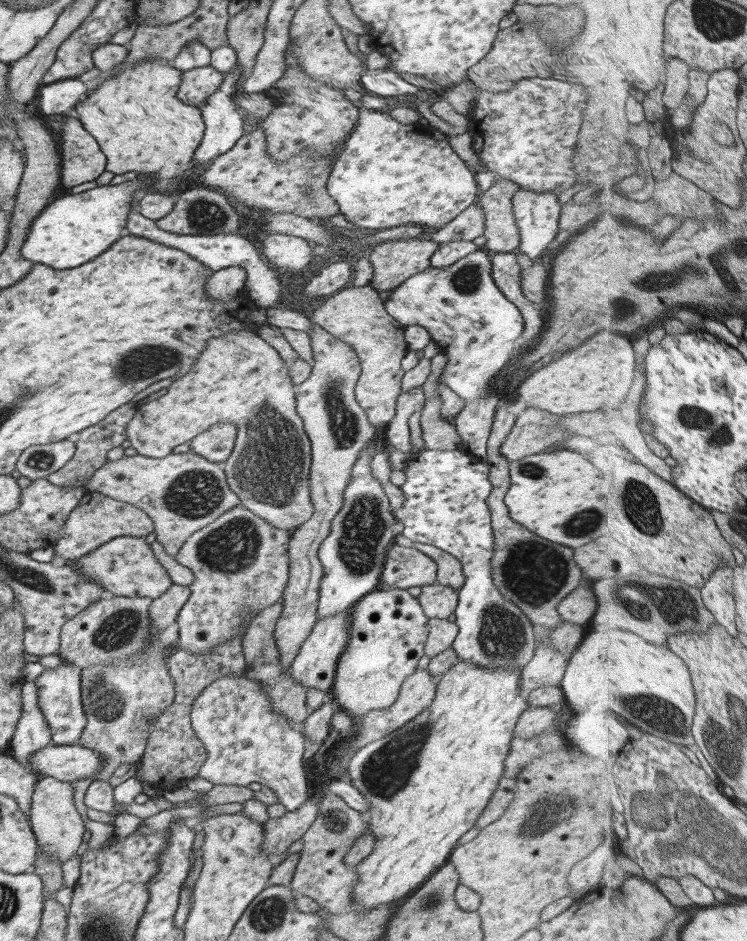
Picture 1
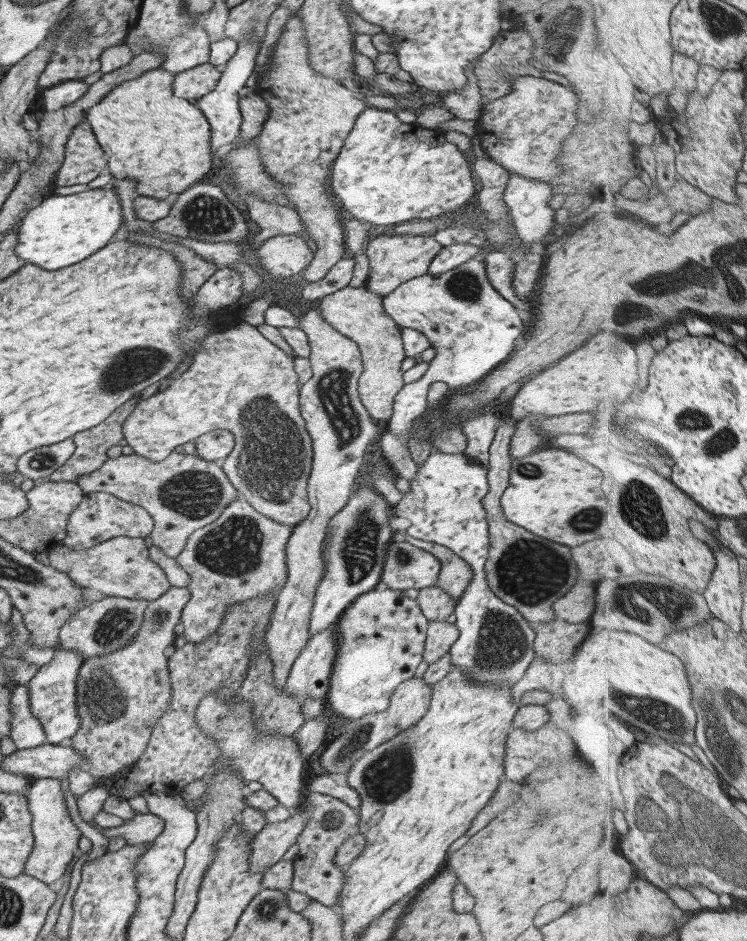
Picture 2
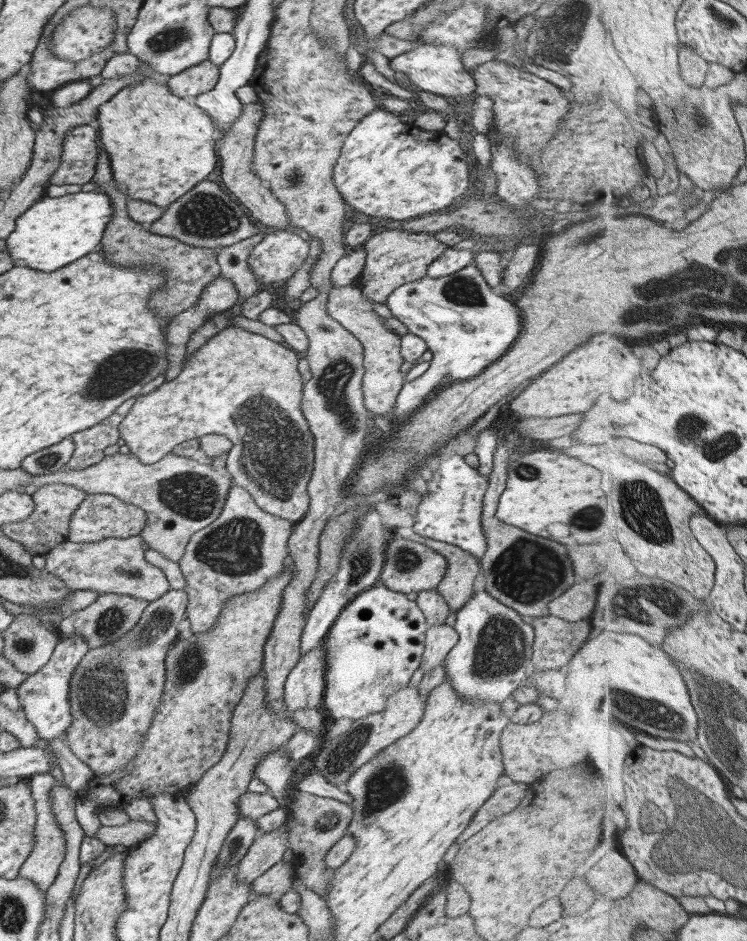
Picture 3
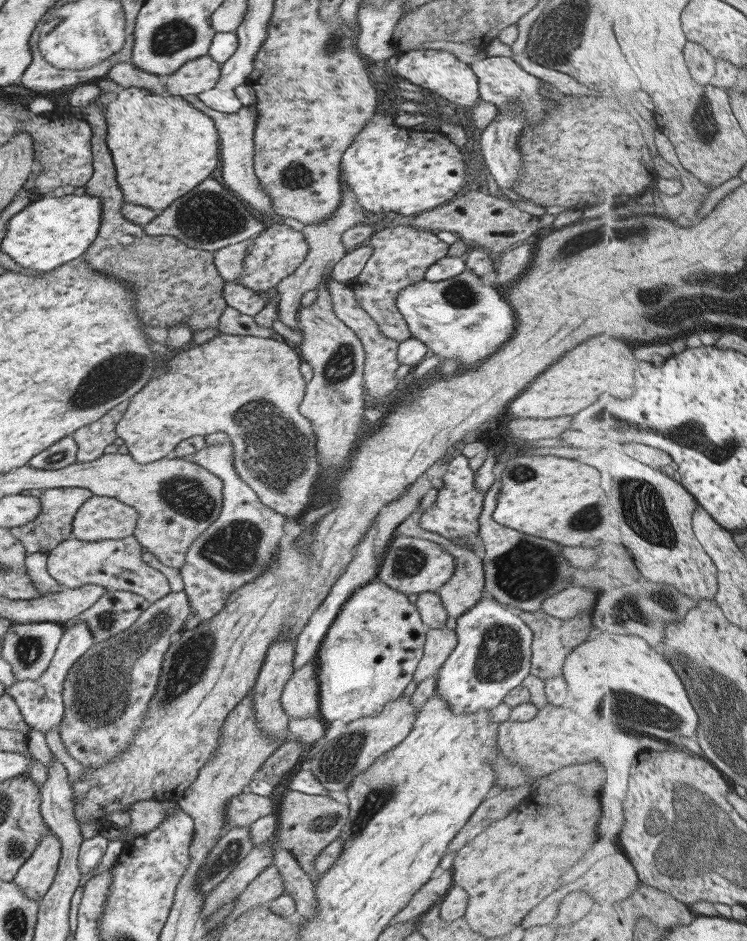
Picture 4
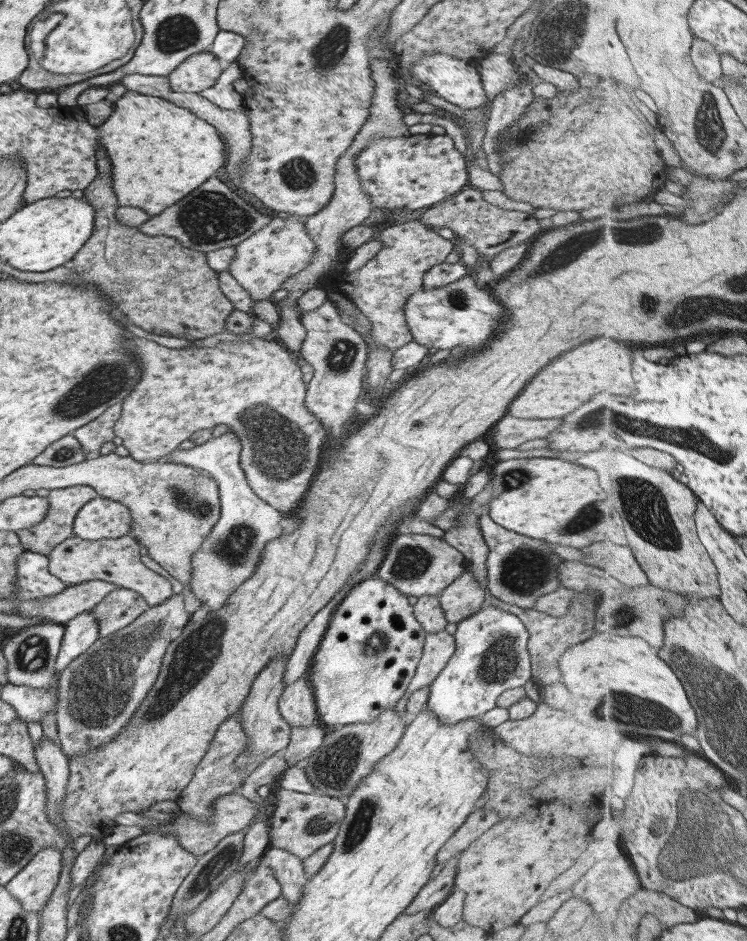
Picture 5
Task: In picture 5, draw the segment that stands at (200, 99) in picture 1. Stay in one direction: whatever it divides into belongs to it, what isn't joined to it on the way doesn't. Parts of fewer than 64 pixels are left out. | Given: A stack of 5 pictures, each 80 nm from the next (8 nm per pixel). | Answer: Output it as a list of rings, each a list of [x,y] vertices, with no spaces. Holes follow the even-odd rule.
[[[207,50],[191,54],[166,77],[172,91],[200,93],[214,85],[223,67],[224,64]]]

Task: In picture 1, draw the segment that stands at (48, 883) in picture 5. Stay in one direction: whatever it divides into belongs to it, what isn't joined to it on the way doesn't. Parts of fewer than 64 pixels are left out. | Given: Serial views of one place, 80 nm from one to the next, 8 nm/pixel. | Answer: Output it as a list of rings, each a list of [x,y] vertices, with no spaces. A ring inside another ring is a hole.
[[[43,777],[35,783],[28,824],[36,841],[37,856],[51,855],[63,865],[76,852],[85,832],[84,824],[73,805],[72,783],[59,781],[52,777]]]

